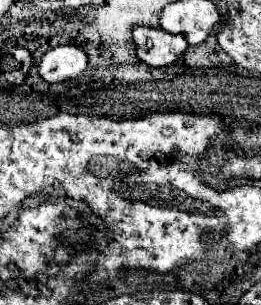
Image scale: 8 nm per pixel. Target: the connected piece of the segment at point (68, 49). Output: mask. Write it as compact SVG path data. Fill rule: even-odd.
M76 45L50 49L38 65L38 73L46 83L60 83L82 75L88 67L88 55Z

